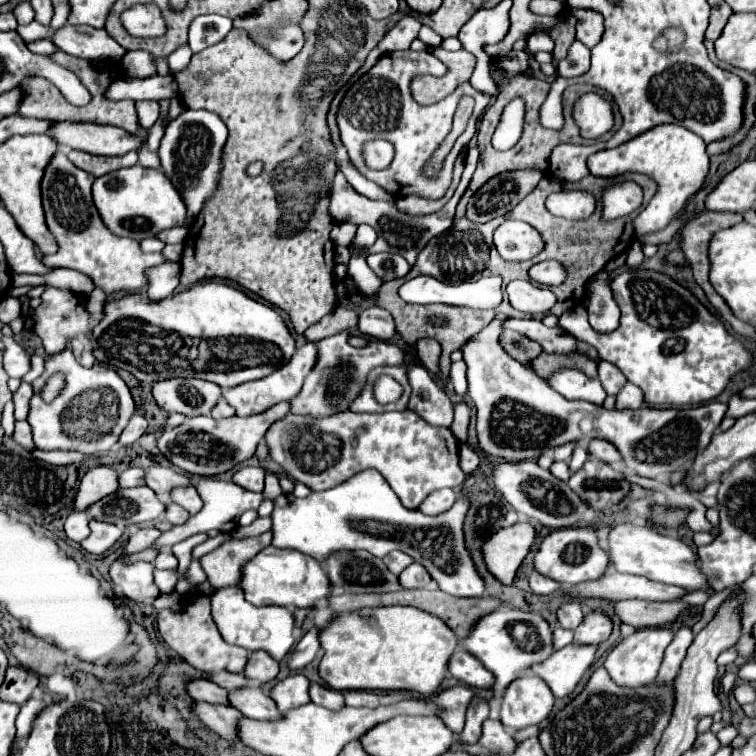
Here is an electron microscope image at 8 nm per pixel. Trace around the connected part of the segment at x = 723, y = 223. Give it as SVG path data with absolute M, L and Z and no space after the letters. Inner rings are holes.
M706 210L702 216L696 216L694 220L688 222L688 224L684 226L684 230L682 230L682 236L680 236L680 250L684 252L684 256L688 258L688 262L690 262L690 266L692 266L696 284L704 290L708 302L716 308L716 312L720 314L720 318L722 318L724 322L728 322L728 324L732 324L736 316L732 314L732 310L728 308L728 304L722 300L722 296L712 288L712 284L710 284L710 280L708 280L708 274L710 274L708 246L710 246L710 240L712 240L712 236L714 236L716 232L720 232L720 230L724 230L724 228L732 228L732 226L736 226L740 220L744 220L744 214L738 214L738 212L710 212L710 210Z

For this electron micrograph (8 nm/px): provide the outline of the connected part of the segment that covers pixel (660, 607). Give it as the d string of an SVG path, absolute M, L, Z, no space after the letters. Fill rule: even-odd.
M622 600L614 604L614 614L620 622L630 624L634 628L646 626L662 626L666 622L674 622L680 612L688 608L682 600L672 602L646 602L646 600Z

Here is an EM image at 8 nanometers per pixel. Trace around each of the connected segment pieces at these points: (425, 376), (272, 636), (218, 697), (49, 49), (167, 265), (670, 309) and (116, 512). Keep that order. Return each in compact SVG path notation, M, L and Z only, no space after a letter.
M414 364L412 372L408 372L408 380L412 386L408 408L434 426L450 426L452 402L446 392L432 380L428 370L420 364Z
M228 586L228 588L218 588L210 596L212 602L212 618L222 634L222 638L228 644L242 646L246 650L266 650L272 654L276 660L282 660L292 644L294 644L294 616L288 608L282 606L252 606L244 600L244 594L240 592L238 586Z
M190 680L186 684L186 692L196 700L196 702L212 702L212 704L228 704L228 690L216 686L210 680Z
M44 38L44 40L36 40L36 42L30 42L28 44L28 50L32 50L34 54L52 54L56 50L56 46L52 44L50 38Z
M164 262L148 268L146 278L148 278L148 292L152 290L150 300L154 300L154 298L162 300L166 296L172 296L173 291L180 284L180 276L181 264L179 262Z
M626 270L612 280L612 294L622 310L620 326L614 332L598 334L590 326L587 310L581 305L565 312L559 318L558 325L570 332L577 340L594 346L602 360L618 366L620 372L632 384L644 390L644 398L648 406L680 408L684 405L694 406L712 400L724 390L724 386L736 372L746 370L752 364L752 354L742 346L742 342L738 342L724 328L724 324L696 300L692 292L676 284L672 278L650 270Z
M138 486L130 490L118 490L110 496L104 496L100 502L88 508L88 514L94 520L116 524L120 528L128 524L150 522L164 516L164 502L148 486Z

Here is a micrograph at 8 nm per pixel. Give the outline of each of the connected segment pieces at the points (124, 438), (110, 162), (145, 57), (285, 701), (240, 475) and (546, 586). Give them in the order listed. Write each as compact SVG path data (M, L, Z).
M134 414L132 420L128 422L128 426L124 428L122 436L120 436L120 444L122 444L122 446L130 446L130 444L136 442L142 434L146 434L146 430L148 430L146 418L140 416L140 414Z
M132 150L130 154L124 156L92 156L84 152L68 152L68 158L74 166L80 166L80 170L86 170L92 176L104 176L108 172L120 170L120 168L130 168L138 162L138 154Z
M146 50L126 52L126 72L134 78L148 78L148 76L156 74L154 56L150 56L150 52L146 52Z
M294 674L284 678L282 682L278 682L272 692L270 698L276 702L280 712L286 712L288 708L296 708L300 704L308 704L310 702L310 680L302 674Z
M246 466L246 468L240 468L236 474L234 474L234 482L240 484L242 488L250 490L250 492L262 492L264 490L264 474L266 470L264 468L254 468L254 466Z
M538 572L530 574L530 592L538 596L548 596L560 590L560 584L554 580L548 580L546 576L540 576Z

